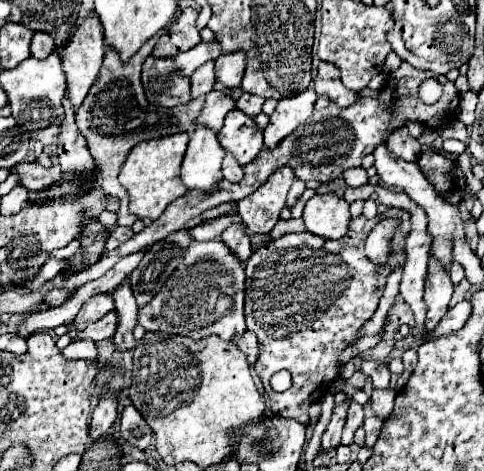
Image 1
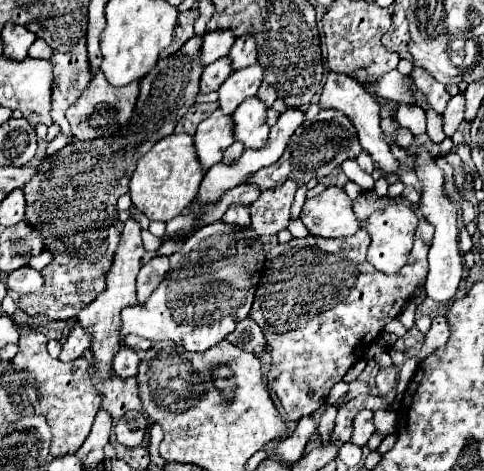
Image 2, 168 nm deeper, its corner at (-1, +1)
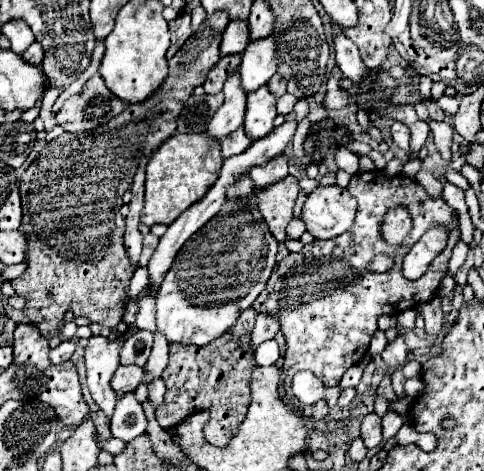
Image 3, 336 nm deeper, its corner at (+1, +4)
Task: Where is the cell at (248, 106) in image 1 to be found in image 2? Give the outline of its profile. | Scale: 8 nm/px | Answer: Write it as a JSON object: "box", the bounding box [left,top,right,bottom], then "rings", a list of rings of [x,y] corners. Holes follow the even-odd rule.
{"box":[256,83,276,107],"rings":[[[262,83],[262,87],[258,89],[258,95],[256,95],[266,107],[272,107],[272,103],[274,103],[274,99],[276,99],[276,91],[270,87],[270,85],[266,85],[266,83]]]}

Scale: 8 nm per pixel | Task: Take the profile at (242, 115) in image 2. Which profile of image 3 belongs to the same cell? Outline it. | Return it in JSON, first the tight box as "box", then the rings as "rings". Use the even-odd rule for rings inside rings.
{"box":[244,86,276,140],"rings":[[[260,86],[256,92],[248,92],[248,104],[246,104],[246,118],[244,128],[246,134],[254,140],[264,138],[272,132],[272,122],[276,118],[276,98],[268,90],[268,86]]]}

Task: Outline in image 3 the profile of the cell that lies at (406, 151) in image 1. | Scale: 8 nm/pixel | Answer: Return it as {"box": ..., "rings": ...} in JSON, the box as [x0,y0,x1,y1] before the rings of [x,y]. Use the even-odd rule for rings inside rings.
{"box":[392,122,410,154],"rings":[[[394,122],[394,124],[392,124],[392,140],[407,154],[410,153],[410,128],[408,128],[408,126],[404,126],[404,124],[400,124],[400,122]]]}

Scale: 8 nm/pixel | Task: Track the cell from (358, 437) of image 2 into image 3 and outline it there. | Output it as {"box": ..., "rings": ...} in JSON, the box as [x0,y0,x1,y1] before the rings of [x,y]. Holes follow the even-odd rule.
{"box":[360,414,382,448],"rings":[[[368,414],[360,428],[360,438],[364,440],[366,448],[376,448],[382,442],[382,418],[378,414]]]}

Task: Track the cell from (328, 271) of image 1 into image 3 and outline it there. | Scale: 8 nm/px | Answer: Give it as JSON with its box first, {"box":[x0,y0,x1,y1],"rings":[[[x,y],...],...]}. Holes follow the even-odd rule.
{"box":[254,170,460,420],"rings":[[[382,170],[358,172],[352,176],[348,184],[348,192],[358,200],[358,214],[356,214],[354,228],[350,228],[348,232],[332,240],[314,240],[312,244],[306,244],[300,254],[290,254],[292,274],[274,272],[264,292],[254,302],[256,312],[278,314],[280,330],[284,332],[288,342],[286,360],[282,368],[284,380],[286,380],[284,382],[286,400],[298,406],[304,416],[308,416],[308,410],[310,410],[310,416],[312,412],[316,412],[316,416],[312,416],[316,420],[324,418],[324,416],[318,416],[318,412],[326,404],[304,406],[296,398],[290,398],[292,376],[300,370],[312,370],[322,380],[324,386],[328,388],[336,386],[344,376],[344,372],[350,366],[358,364],[366,354],[370,338],[378,330],[376,320],[380,314],[392,314],[392,308],[396,312],[404,312],[436,296],[436,288],[440,286],[440,276],[444,276],[444,272],[448,270],[452,248],[460,240],[460,232],[456,228],[456,218],[452,208],[448,208],[448,204],[442,198],[430,198],[416,180],[404,174],[386,176]],[[392,208],[406,208],[412,218],[412,232],[404,238],[404,244],[398,244],[396,248],[392,248],[390,244],[384,244],[380,236],[384,214]],[[438,224],[444,224],[452,230],[446,250],[430,264],[428,272],[422,278],[414,282],[402,278],[402,258],[428,228]],[[378,252],[388,252],[396,260],[394,266],[384,274],[374,274],[366,270],[366,264]],[[324,260],[332,264],[320,264]],[[336,260],[342,260],[342,262],[336,262]],[[312,264],[318,264],[318,266],[312,266]]]}

